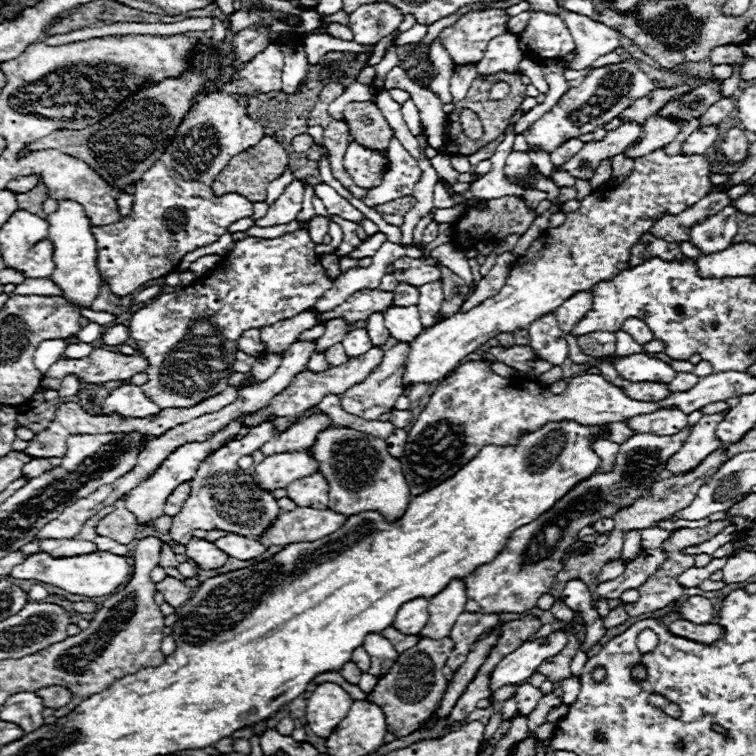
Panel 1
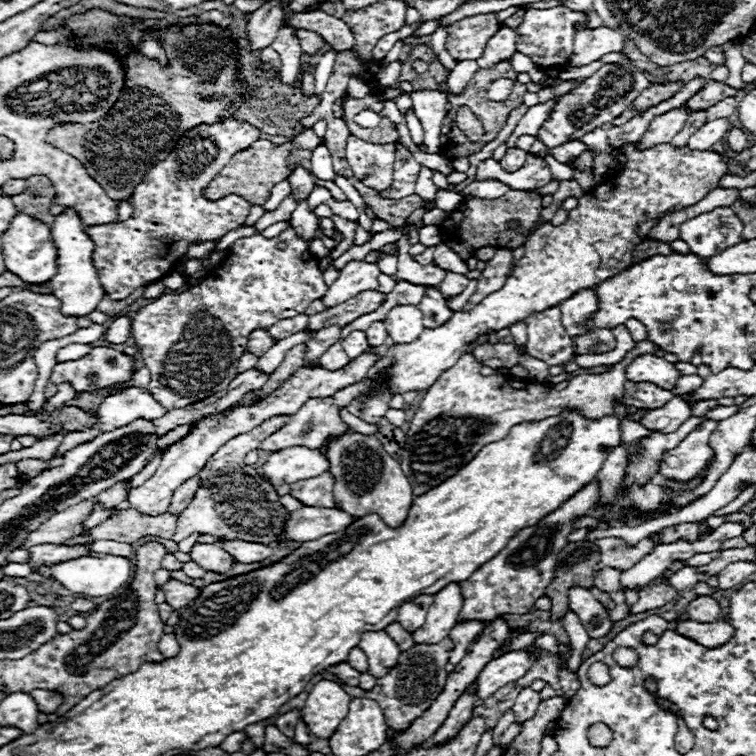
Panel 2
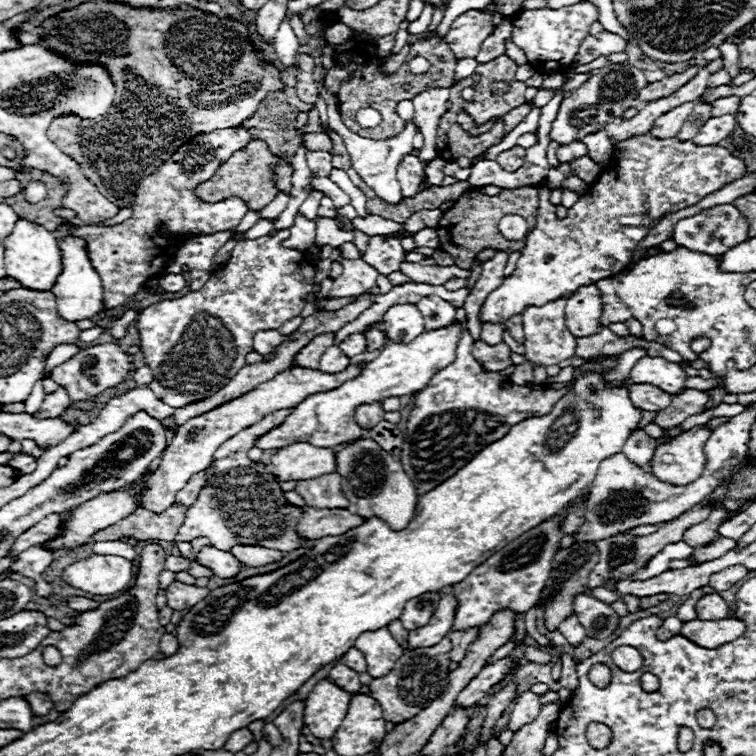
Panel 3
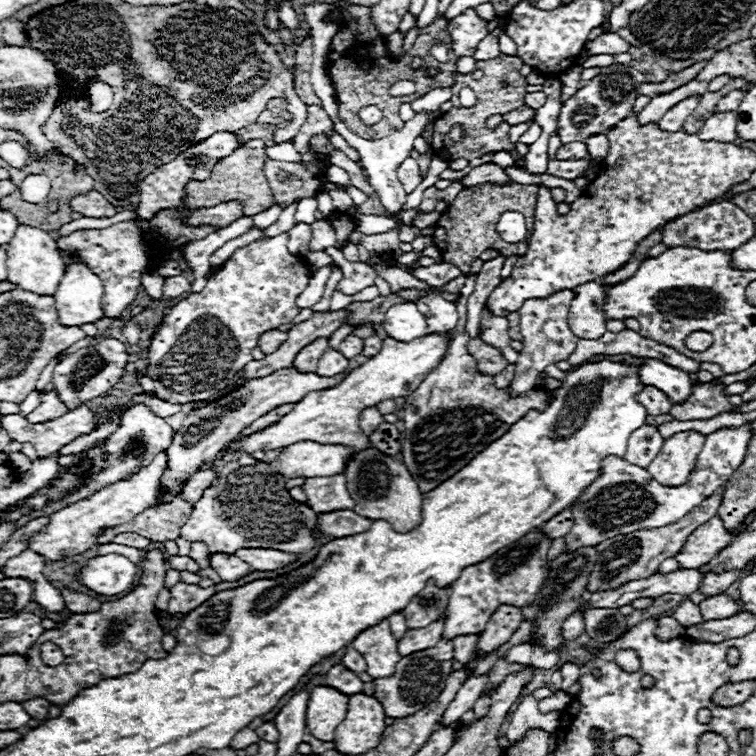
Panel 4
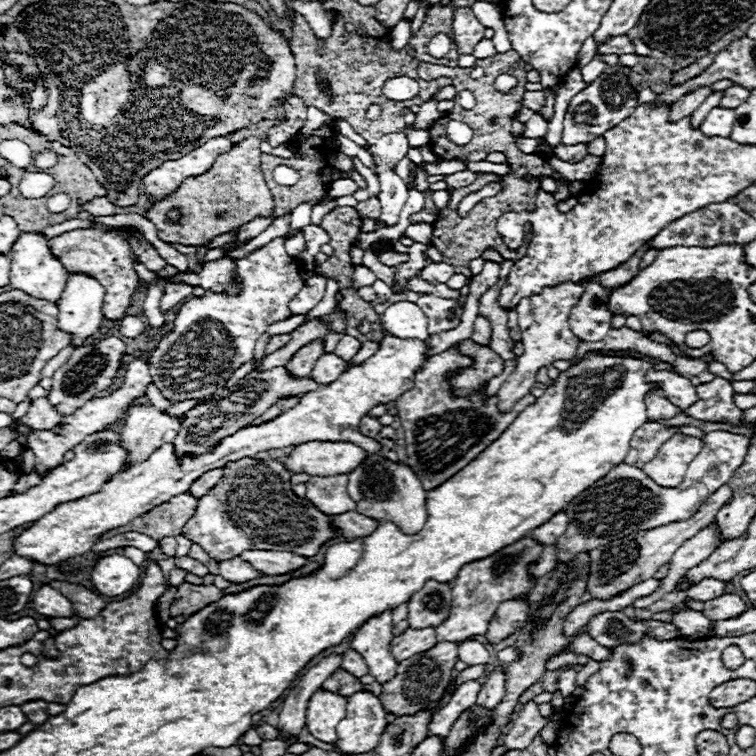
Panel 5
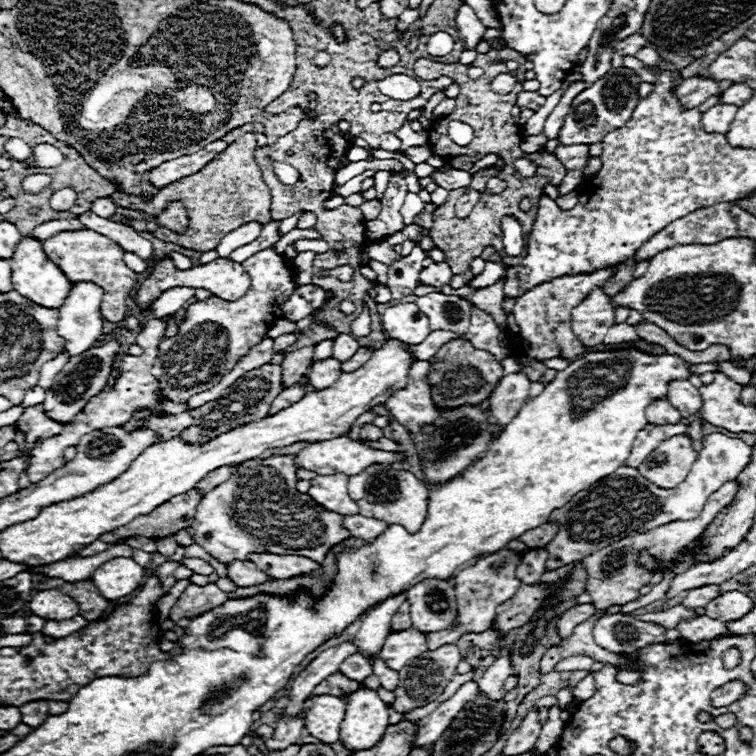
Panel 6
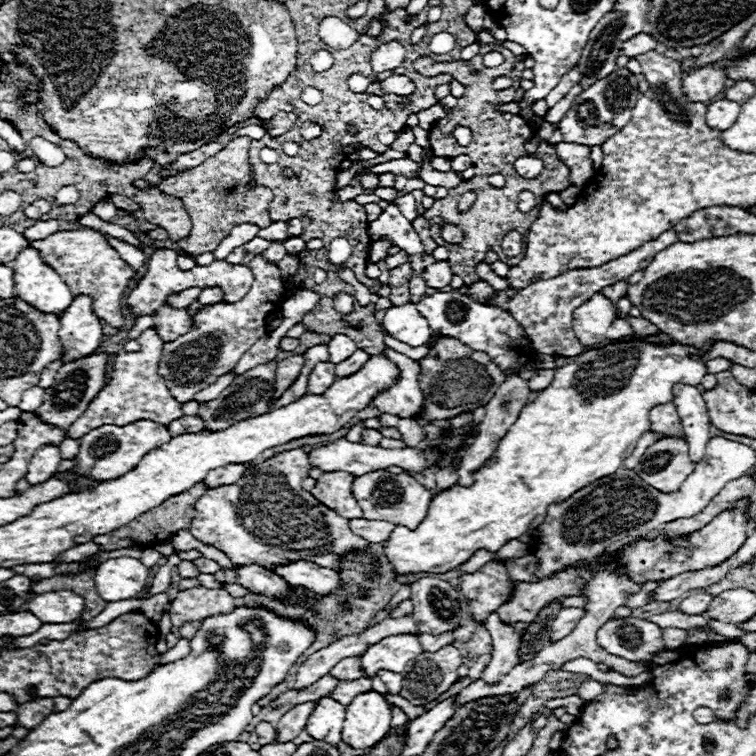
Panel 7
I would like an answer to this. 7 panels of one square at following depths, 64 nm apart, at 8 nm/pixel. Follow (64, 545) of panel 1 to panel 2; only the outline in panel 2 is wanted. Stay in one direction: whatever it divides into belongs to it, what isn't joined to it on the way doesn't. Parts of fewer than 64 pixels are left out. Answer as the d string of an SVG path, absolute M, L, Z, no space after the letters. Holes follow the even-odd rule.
M40 544L30 548L30 558L28 564L36 568L36 564L56 564L60 560L66 560L70 556L84 556L86 548L84 546L58 546L58 544Z

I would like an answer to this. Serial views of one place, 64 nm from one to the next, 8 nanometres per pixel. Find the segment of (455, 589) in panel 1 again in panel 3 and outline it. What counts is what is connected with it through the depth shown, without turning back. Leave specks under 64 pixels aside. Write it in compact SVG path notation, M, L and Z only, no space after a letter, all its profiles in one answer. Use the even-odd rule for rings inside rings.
M444 592L432 620L426 626L408 632L408 648L406 650L426 648L426 646L438 644L448 634L448 630L452 626L454 606L456 606L456 602L454 602L452 592Z

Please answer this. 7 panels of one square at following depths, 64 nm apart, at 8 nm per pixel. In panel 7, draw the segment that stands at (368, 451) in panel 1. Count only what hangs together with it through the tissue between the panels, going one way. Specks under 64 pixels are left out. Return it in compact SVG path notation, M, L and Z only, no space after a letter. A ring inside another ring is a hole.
M376 470L376 472L362 474L354 480L352 492L354 492L358 504L364 508L364 518L388 520L398 526L408 526L410 530L414 530L426 518L426 512L428 512L428 506L432 500L432 494L424 486L420 486L414 480L414 476L410 476L408 472L388 474L384 470Z

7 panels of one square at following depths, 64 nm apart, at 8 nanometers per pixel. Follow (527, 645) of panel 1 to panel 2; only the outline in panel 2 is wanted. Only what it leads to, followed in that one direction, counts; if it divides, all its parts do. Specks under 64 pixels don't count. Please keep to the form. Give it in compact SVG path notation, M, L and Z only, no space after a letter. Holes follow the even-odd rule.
M516 650L488 662L486 668L480 672L480 676L476 678L476 694L482 700L486 700L498 688L506 686L508 682L518 680L536 662L536 656L538 656L536 652Z

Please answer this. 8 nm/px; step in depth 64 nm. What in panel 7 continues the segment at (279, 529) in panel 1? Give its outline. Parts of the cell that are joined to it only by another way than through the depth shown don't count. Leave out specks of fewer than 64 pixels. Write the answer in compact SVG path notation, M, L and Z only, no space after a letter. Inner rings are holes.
M358 518L358 520L350 520L350 528L362 536L364 540L372 542L372 544L384 544L392 530L396 528L396 524L392 522L382 522L382 520L366 520L366 518Z

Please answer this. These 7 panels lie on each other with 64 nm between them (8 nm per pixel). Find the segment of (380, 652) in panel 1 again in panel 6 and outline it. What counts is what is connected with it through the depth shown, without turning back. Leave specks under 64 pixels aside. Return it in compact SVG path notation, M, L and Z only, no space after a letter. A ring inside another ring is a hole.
M406 592L388 598L386 602L382 602L378 608L374 608L362 622L360 632L356 634L356 644L360 646L360 654L370 656L372 652L380 650L380 644L384 642L384 638L390 634L388 626L392 622L394 612L400 608L400 604L406 600ZM376 660L376 664L372 666L374 668L374 674L380 678L380 684L382 684L382 688L386 688L386 690L396 690L396 686L398 686L398 682L400 682L400 676L398 676L398 672L394 672L394 670L390 670L384 662L380 662L380 660Z

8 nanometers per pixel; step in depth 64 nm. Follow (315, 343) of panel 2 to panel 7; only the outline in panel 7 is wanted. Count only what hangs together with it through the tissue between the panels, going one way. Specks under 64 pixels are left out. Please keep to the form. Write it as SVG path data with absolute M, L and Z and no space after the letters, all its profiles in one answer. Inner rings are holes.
M294 354L294 356L284 358L284 360L278 362L278 368L276 368L276 394L272 396L270 404L274 404L284 394L284 390L296 380L302 366L304 366L304 354Z

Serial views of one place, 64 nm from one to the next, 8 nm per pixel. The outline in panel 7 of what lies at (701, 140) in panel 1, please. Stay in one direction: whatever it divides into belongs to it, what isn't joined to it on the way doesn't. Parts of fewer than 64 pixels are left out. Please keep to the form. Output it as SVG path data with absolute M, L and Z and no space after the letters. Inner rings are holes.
M716 100L708 106L708 112L706 112L706 124L710 128L716 128L716 130L726 130L730 128L736 118L740 114L740 104L738 102L732 102L732 100Z

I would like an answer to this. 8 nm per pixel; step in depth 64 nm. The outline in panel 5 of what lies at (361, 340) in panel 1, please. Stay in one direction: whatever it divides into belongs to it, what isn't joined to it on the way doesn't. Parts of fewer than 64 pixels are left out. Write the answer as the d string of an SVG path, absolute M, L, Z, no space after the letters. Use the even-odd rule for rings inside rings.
M344 334L342 338L340 338L340 342L336 344L336 350L334 350L334 354L336 356L340 356L342 360L352 360L352 356L360 350L360 340L356 340L354 336L348 336L348 334Z

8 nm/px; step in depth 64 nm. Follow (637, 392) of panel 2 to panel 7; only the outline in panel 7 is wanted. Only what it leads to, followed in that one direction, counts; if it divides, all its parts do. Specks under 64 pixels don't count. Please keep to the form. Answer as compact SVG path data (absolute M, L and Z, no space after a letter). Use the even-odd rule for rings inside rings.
M672 402L652 408L652 412L650 412L650 424L652 424L652 432L656 432L656 434L670 436L670 438L672 436L684 438L682 426L680 426L680 416L678 416L676 406Z

